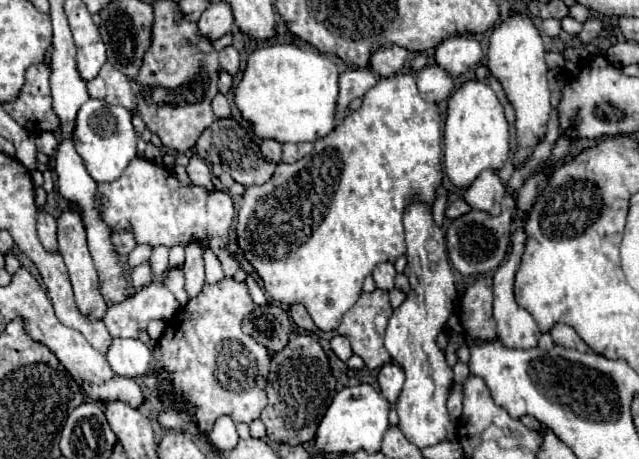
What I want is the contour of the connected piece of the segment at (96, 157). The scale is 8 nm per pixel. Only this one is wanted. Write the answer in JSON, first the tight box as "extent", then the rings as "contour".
{"extent":[73,98,137,182],"contour":[[[89,98],[77,114],[77,126],[73,132],[75,148],[83,156],[85,166],[95,182],[111,182],[121,176],[133,156],[137,156],[137,136],[131,124],[131,112],[121,106],[111,106],[103,100]]]}

